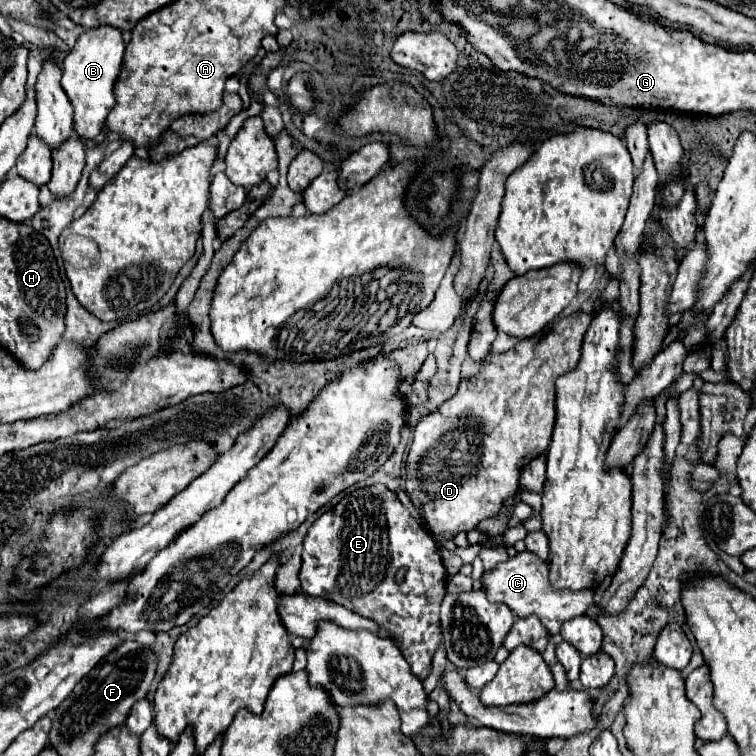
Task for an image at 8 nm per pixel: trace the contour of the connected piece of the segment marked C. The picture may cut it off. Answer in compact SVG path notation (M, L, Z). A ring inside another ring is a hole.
M520 552L506 562L494 566L482 576L482 590L486 590L486 596L490 602L502 602L506 604L518 618L528 618L530 614L538 616L542 620L542 626L550 634L558 634L560 626L574 618L582 616L592 604L594 604L594 590L552 590L548 580L548 562L540 560L532 552Z

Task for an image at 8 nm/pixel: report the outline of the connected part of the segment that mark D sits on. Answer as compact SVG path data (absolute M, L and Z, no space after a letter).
M594 312L564 316L544 338L536 342L534 348L526 348L526 340L520 340L508 352L490 354L488 362L482 364L476 376L462 380L458 392L450 400L418 422L414 432L414 448L410 448L406 460L406 492L416 510L422 512L424 524L436 540L452 540L458 532L470 532L480 520L496 516L504 500L516 494L518 478L520 486L542 492L546 480L546 456L538 454L548 450L554 430L554 382L558 376L576 366L592 316Z

